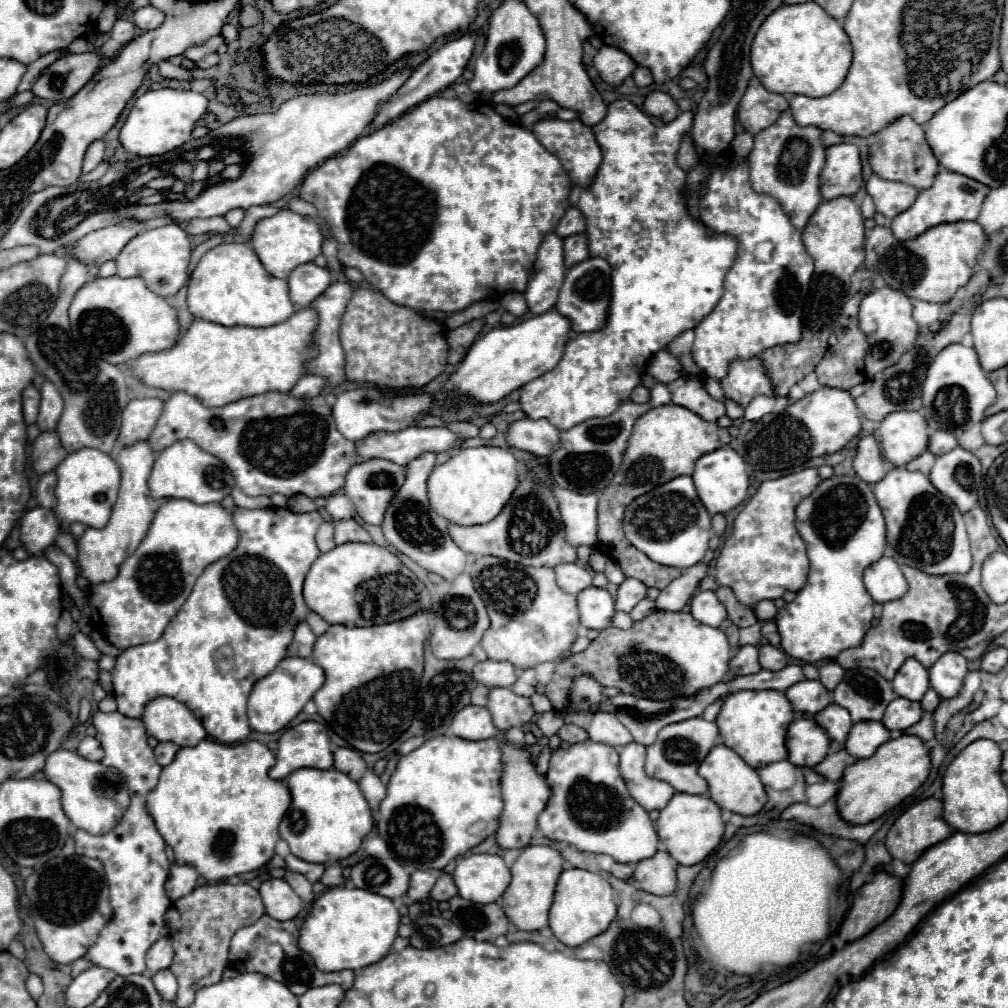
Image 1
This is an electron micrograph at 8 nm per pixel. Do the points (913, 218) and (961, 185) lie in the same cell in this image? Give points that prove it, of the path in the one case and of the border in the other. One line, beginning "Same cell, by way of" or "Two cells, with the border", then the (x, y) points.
Same cell, by way of (931, 193)

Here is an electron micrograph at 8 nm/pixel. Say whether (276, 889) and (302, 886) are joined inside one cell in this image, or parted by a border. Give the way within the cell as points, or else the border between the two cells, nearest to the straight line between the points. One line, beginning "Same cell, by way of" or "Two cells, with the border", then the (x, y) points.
Two cells, with the border (282, 877), (297, 893), (297, 896), (303, 900), (306, 906)

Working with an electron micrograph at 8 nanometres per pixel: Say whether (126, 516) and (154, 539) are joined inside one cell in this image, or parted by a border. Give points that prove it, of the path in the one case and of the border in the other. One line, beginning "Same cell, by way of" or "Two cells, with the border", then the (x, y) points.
Two cells, with the border (115, 578), (118, 574), (119, 566), (141, 544), (141, 540), (147, 534), (147, 530), (155, 517), (156, 509), (159, 508), (161, 502)

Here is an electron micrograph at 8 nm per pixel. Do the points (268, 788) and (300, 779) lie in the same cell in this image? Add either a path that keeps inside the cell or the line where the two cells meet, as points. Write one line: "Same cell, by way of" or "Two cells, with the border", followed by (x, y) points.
Two cells, with the border (281, 840), (279, 826), (283, 816), (290, 808), (292, 800), (285, 780)

